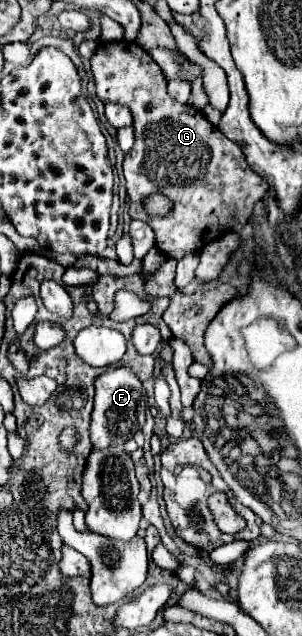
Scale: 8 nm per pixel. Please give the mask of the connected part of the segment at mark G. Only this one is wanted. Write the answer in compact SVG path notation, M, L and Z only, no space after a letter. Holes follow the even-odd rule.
M122 40L122 42L100 44L92 58L98 60L98 64L92 60L96 70L96 80L94 80L96 96L104 104L116 102L132 110L136 144L126 154L122 164L126 190L130 196L130 216L144 220L152 226L152 230L156 232L156 246L160 248L160 252L178 260L188 252L202 250L208 242L216 240L218 236L244 226L252 214L254 204L264 198L270 186L266 184L266 180L262 180L256 172L250 170L238 144L222 136L222 132L216 126L212 126L198 108L174 102L168 96L166 78L162 70L144 50L140 50L140 46L136 46L136 42ZM150 192L164 192L174 202L172 218L148 218L148 214L142 208L142 198L148 196Z

